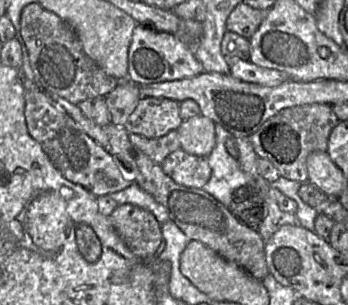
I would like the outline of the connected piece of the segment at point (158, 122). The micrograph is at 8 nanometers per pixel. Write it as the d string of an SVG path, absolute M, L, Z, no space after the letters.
M144 97L123 126L130 134L160 138L177 130L182 122L180 102L167 98Z

